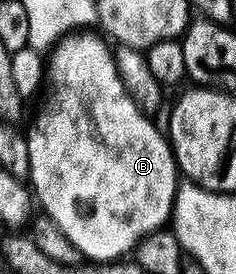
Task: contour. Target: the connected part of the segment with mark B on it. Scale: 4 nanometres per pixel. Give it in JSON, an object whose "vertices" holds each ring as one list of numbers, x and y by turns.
{"vertices":[[79,29,74,33,66,34,49,51,49,58,45,63,45,94,42,96,43,104,39,107,39,112,35,115,35,124,31,131,26,132,27,144,29,145,29,169,31,178,29,186,34,198,41,206,42,214,47,215,58,225,61,233,73,241,73,245,79,250,83,257,123,257,126,253,134,252,135,246,143,240,146,235,166,228,168,226,171,210,175,204,175,191,181,182,181,172,175,165,175,155,171,152,171,145,168,136,162,130,159,131,151,124,152,120,144,115,141,108,125,93,125,85,121,85,121,77,117,73,115,56,112,48,107,48,106,38,98,39,95,35,90,35,91,31]]}

